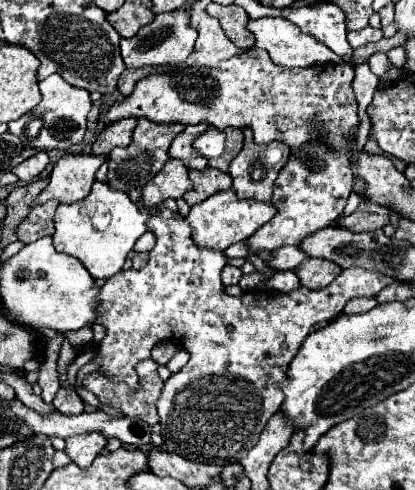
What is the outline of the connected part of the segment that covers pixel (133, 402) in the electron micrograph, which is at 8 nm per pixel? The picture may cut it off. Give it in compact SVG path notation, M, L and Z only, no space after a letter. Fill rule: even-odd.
M147 359L147 361L143 361L143 363L137 365L137 373L139 373L139 379L141 379L141 389L139 389L139 391L133 391L133 389L125 387L125 383L113 383L111 379L107 379L107 377L105 377L103 373L99 373L99 371L87 375L85 381L83 381L83 387L85 387L87 391L95 393L102 404L111 405L111 407L119 410L123 415L131 418L137 417L150 426L153 426L160 421L156 402L163 391L163 379L159 377L157 367L159 367L159 365L153 363L153 359Z

